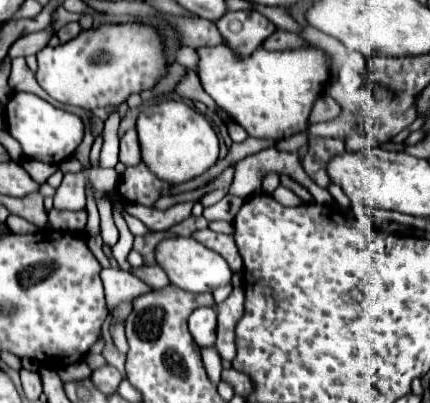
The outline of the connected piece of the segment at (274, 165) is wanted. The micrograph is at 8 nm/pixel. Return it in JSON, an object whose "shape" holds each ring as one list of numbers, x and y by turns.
{"shape":[[268,148,268,150,262,150,258,154,252,154,252,156,246,156,244,160,240,160,236,164,234,180,232,180,228,192,234,196,240,196,240,198,252,198,252,194,258,196,258,194,262,194,262,190,260,190,262,178,270,172,290,176,300,186,304,186,318,204,330,206,334,202,334,198,330,196,328,190,320,188,314,180,310,180,310,176,304,172,304,168,298,160,298,154,278,152,276,148]]}

